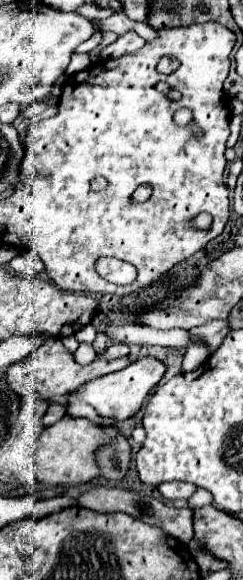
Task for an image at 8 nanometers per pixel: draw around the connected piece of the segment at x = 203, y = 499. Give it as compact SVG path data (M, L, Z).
M197 490L195 492L195 496L191 496L189 498L189 506L207 506L207 504L213 504L213 496L211 496L211 492L207 492L207 490Z

